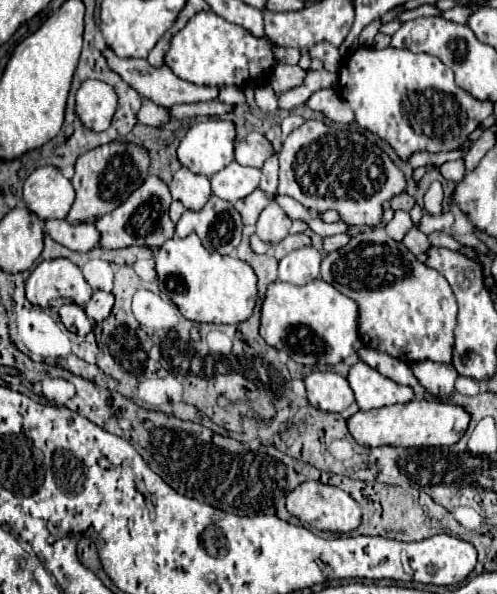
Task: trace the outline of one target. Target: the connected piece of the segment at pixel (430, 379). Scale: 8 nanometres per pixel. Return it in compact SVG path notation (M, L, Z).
M418 361L412 363L412 373L418 379L418 383L434 397L446 399L454 391L454 379L458 377L456 369L448 363L436 363L436 361Z

